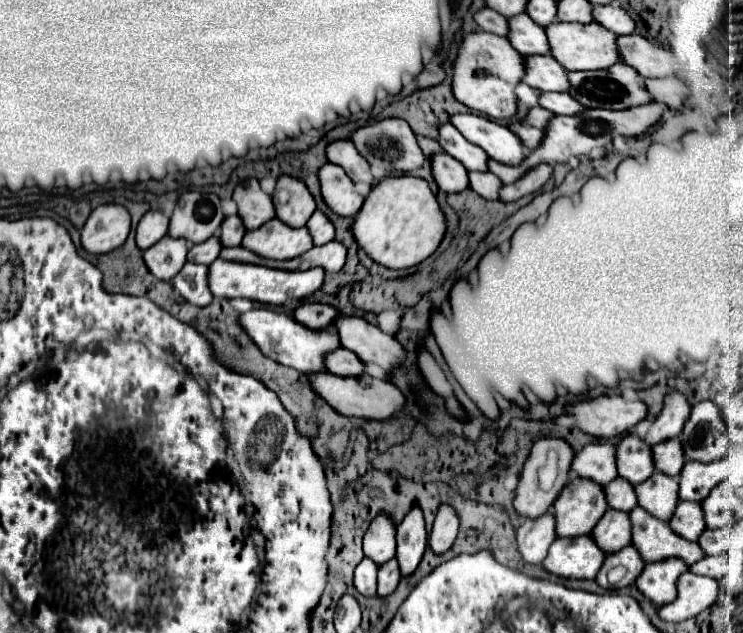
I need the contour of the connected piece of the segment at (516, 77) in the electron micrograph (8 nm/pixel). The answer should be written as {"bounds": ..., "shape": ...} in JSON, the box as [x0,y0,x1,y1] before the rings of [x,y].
{"bounds":[453,32,525,118],"shape":[[[475,32],[463,38],[459,56],[453,66],[453,94],[465,106],[479,110],[491,118],[513,118],[517,114],[515,88],[523,82],[525,56],[511,48],[503,36]]]}

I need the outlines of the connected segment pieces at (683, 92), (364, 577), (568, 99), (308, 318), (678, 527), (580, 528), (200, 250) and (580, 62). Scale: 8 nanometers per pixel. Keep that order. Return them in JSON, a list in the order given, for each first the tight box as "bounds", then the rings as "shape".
[{"bounds":[645,78,689,108],"shape":[[[649,78],[645,80],[645,88],[653,94],[653,100],[667,104],[669,108],[679,108],[689,96],[689,86],[675,78]]]},{"bounds":[355,558,379,596],"shape":[[[363,558],[355,570],[355,588],[363,596],[375,596],[377,594],[377,570],[379,566],[371,562],[369,558]]]},{"bounds":[539,92,587,116],"shape":[[[543,92],[539,96],[539,104],[551,110],[553,114],[565,114],[565,116],[577,116],[579,112],[587,110],[573,96],[567,96],[567,92]]]},{"bounds":[295,302,339,328],"shape":[[[307,302],[307,304],[301,304],[297,310],[295,310],[295,320],[309,326],[309,328],[329,328],[331,326],[331,320],[335,320],[335,316],[339,316],[339,308],[337,306],[331,306],[331,304],[319,304],[319,302]]]},{"bounds":[669,502,707,540],"shape":[[[679,502],[669,526],[687,540],[697,540],[707,528],[703,522],[703,506],[699,502]]]},{"bounds":[555,474,609,538],"shape":[[[571,474],[567,486],[555,500],[557,536],[569,538],[591,534],[607,510],[609,508],[607,496],[603,496],[603,486],[595,484],[595,480]]]},{"bounds":[187,236,221,266],"shape":[[[213,236],[211,240],[205,240],[203,244],[193,244],[189,254],[187,254],[187,262],[195,262],[195,264],[207,264],[211,266],[221,252],[221,240],[217,236]]]},{"bounds":[545,22,619,70],"shape":[[[553,22],[545,28],[549,44],[551,44],[551,56],[559,60],[561,66],[567,70],[603,70],[611,68],[619,62],[619,48],[615,48],[615,32],[607,32],[607,28],[599,24],[567,24],[567,22]]]}]

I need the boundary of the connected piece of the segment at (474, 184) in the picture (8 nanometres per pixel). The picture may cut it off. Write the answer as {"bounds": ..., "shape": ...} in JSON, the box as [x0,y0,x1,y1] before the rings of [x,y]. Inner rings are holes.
{"bounds":[469,172,503,200],"shape":[[[469,172],[469,188],[485,200],[499,200],[499,188],[503,182],[493,172]]]}

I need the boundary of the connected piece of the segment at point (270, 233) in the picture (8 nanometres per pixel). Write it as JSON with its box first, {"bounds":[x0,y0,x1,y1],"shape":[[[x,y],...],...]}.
{"bounds":[241,218,313,260],"shape":[[[273,218],[261,228],[247,232],[241,246],[263,258],[291,260],[313,248],[313,238],[305,226],[291,228],[279,218]]]}

